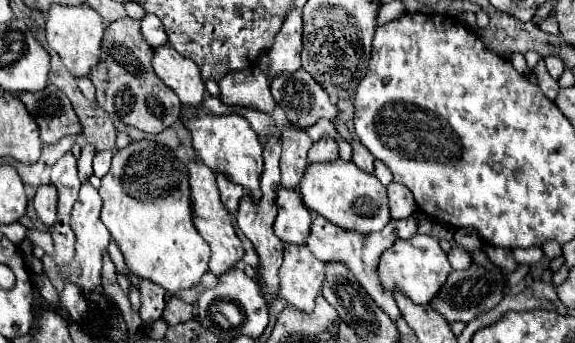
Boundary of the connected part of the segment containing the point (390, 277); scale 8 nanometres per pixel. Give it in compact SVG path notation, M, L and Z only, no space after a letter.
M417 233L413 239L407 239L407 241L399 239L389 251L385 251L381 255L377 271L379 271L379 279L385 289L397 287L411 301L431 303L433 297L437 297L441 285L445 285L445 281L451 273L451 265L447 261L447 253L441 249L437 239Z

